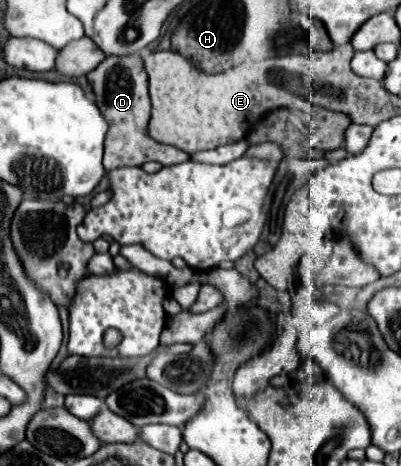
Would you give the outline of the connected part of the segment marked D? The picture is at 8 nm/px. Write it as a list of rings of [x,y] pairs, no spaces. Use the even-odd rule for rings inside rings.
[[[140,55],[126,57],[106,57],[94,71],[86,75],[94,103],[108,119],[108,135],[104,141],[104,169],[112,171],[118,167],[140,167],[146,161],[158,161],[160,165],[176,165],[188,161],[190,157],[172,147],[156,143],[148,135],[148,115],[150,115],[150,97],[148,97],[148,79]]]

